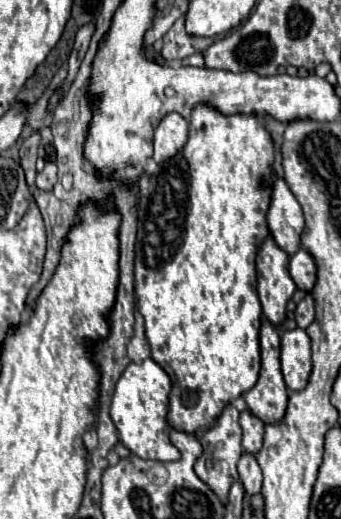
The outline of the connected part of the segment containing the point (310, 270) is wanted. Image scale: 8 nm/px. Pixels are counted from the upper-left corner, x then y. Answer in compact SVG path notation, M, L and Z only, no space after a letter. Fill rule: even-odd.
M301 248L297 254L291 256L289 272L291 272L291 278L297 284L297 288L301 288L305 292L313 290L313 286L317 282L317 264L313 262L313 256L305 248Z

